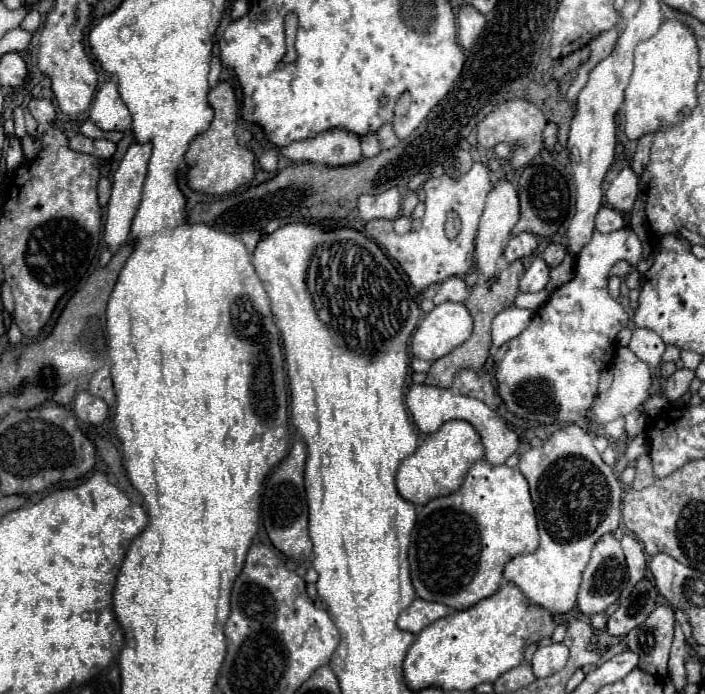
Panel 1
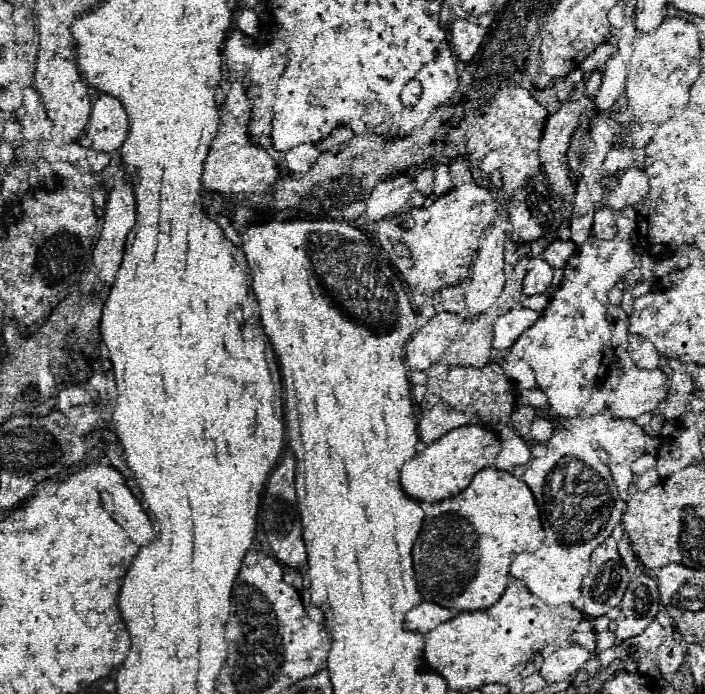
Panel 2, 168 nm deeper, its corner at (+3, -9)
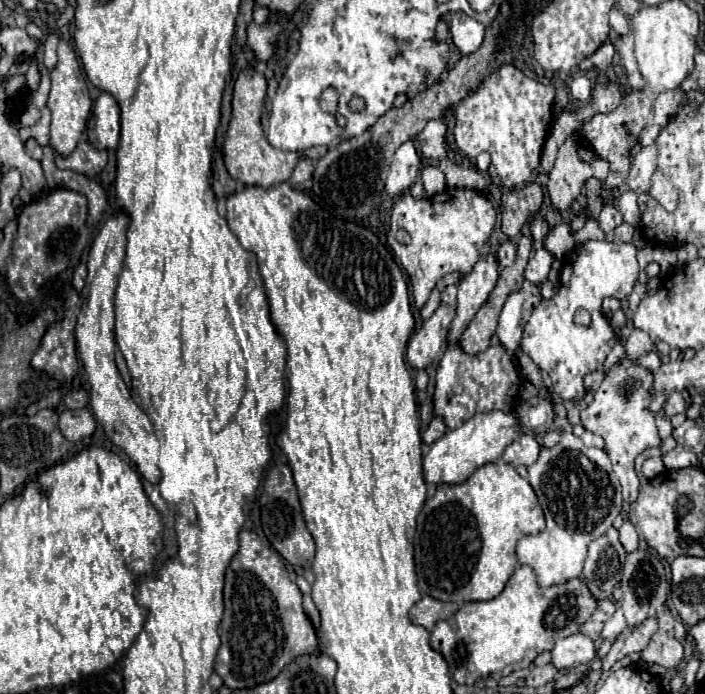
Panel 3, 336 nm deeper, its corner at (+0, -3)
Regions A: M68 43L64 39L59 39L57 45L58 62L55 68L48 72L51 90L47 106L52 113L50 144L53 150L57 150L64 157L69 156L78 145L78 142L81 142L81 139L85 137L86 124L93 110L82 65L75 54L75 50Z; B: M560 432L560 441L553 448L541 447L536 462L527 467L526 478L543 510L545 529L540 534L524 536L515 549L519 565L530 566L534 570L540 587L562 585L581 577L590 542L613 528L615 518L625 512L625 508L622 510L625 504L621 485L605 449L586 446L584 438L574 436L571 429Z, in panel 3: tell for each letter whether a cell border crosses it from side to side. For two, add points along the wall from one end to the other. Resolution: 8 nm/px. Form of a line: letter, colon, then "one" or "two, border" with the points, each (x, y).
A: one
B: one

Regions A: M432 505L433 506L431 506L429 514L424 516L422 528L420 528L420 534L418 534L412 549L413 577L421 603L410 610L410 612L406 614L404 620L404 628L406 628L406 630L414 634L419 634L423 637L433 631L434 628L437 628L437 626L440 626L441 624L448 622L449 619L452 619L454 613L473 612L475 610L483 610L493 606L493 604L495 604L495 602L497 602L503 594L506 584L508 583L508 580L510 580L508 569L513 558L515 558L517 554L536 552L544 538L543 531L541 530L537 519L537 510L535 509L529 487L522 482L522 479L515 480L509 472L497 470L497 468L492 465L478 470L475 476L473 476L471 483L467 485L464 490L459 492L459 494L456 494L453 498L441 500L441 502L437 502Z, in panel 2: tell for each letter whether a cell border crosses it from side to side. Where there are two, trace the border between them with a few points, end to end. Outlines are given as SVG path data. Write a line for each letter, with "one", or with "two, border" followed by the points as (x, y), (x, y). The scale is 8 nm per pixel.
A: two, border (421, 602), (431, 601), (437, 603), (447, 607), (453, 613)

